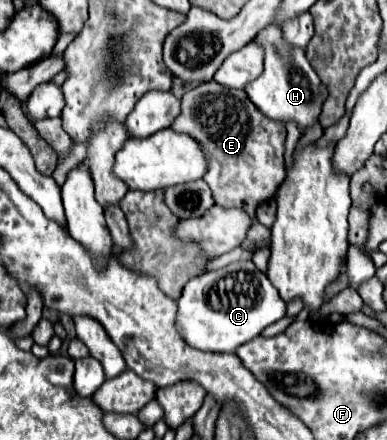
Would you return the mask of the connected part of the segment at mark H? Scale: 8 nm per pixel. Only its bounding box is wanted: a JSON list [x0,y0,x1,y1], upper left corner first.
[246,26,324,132]

